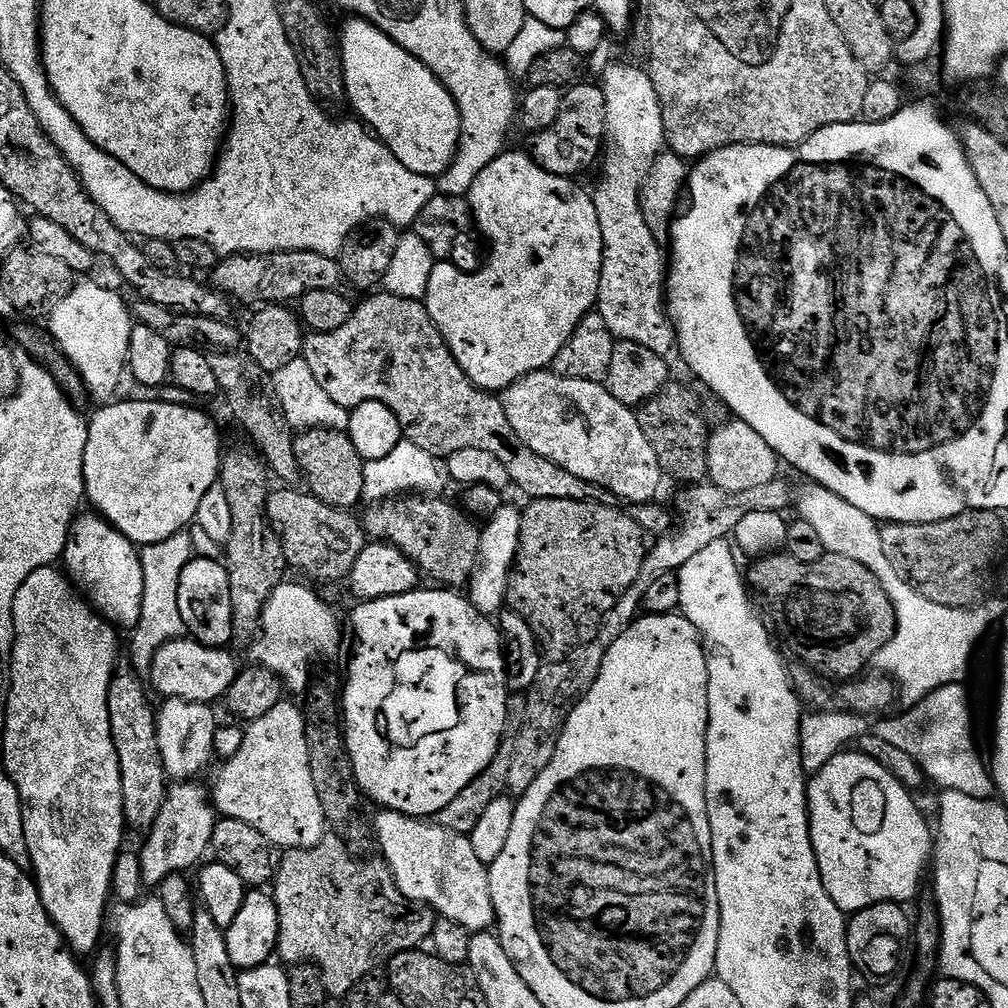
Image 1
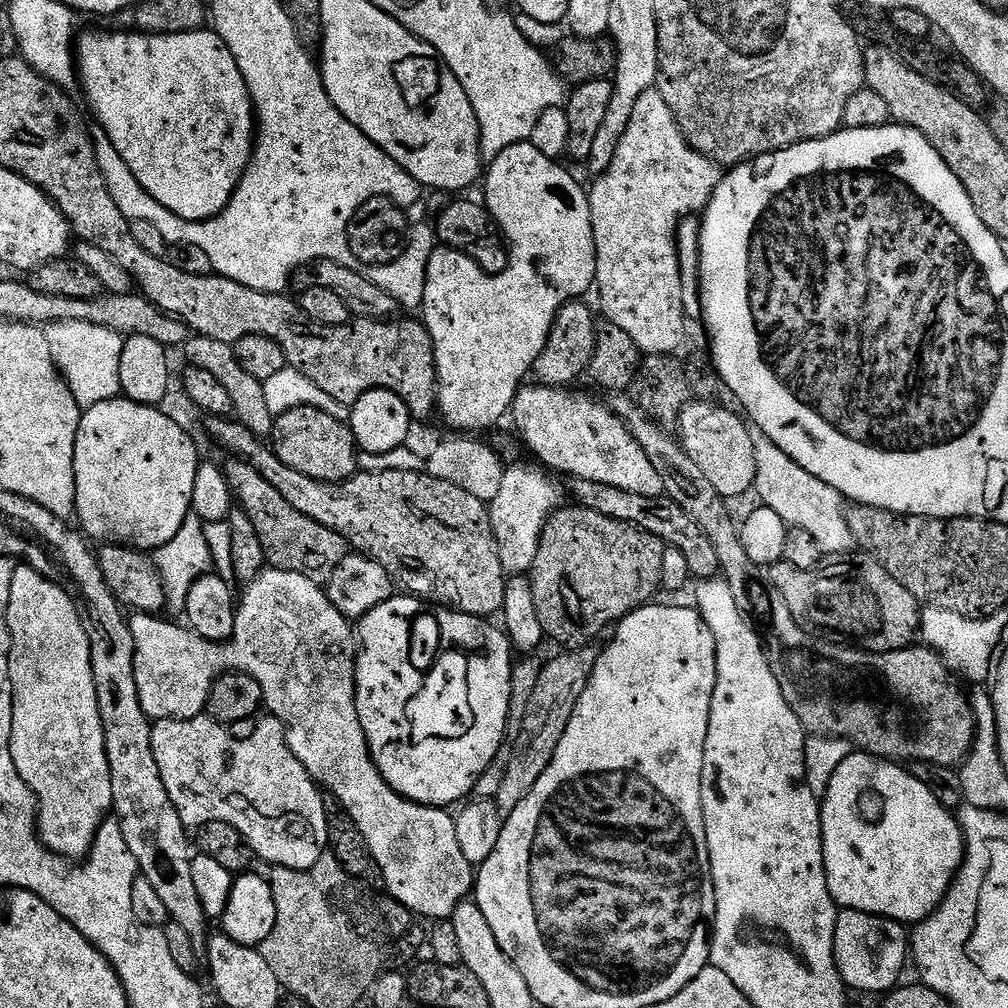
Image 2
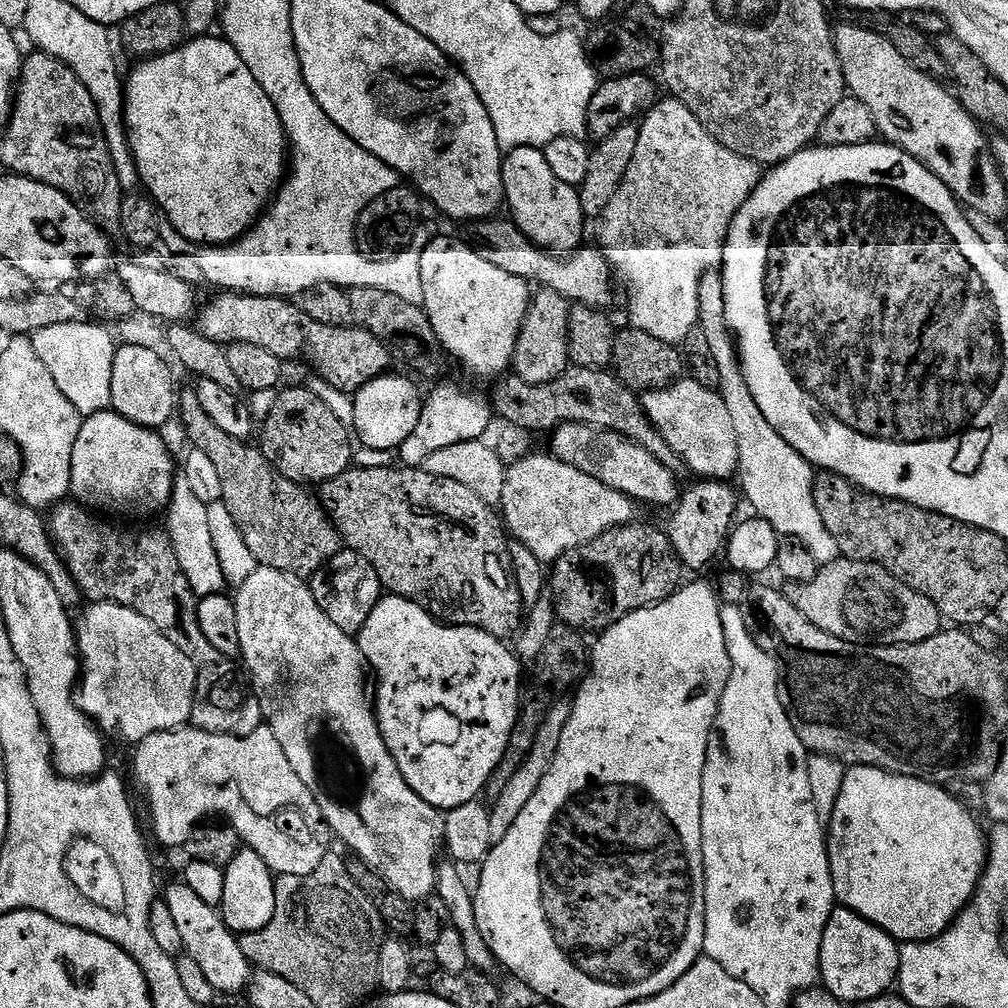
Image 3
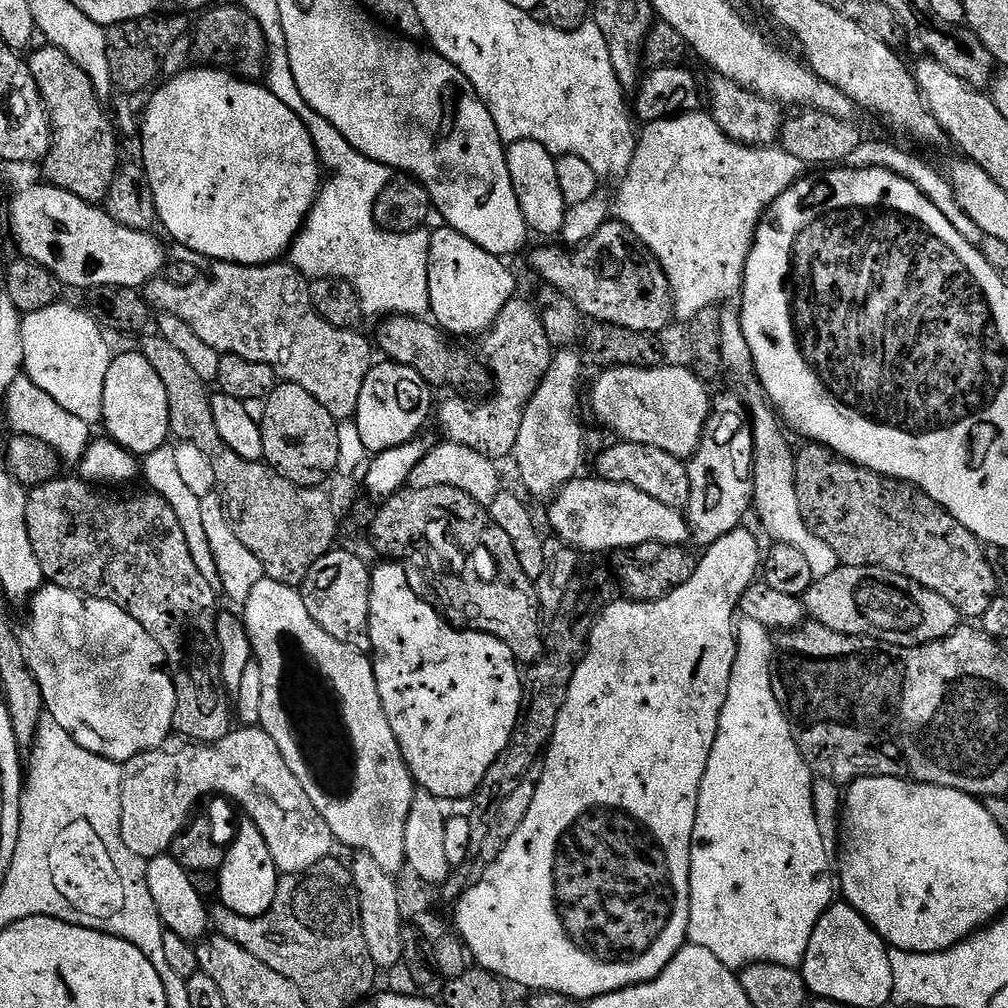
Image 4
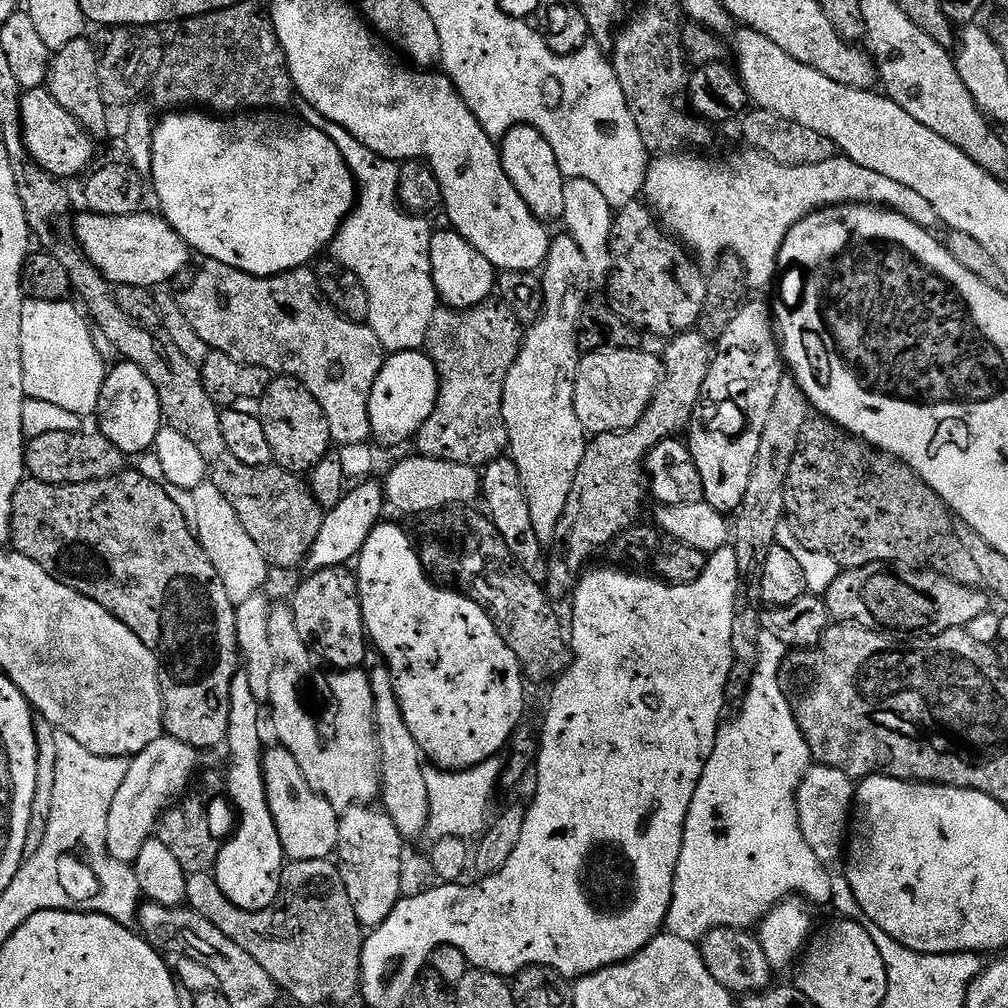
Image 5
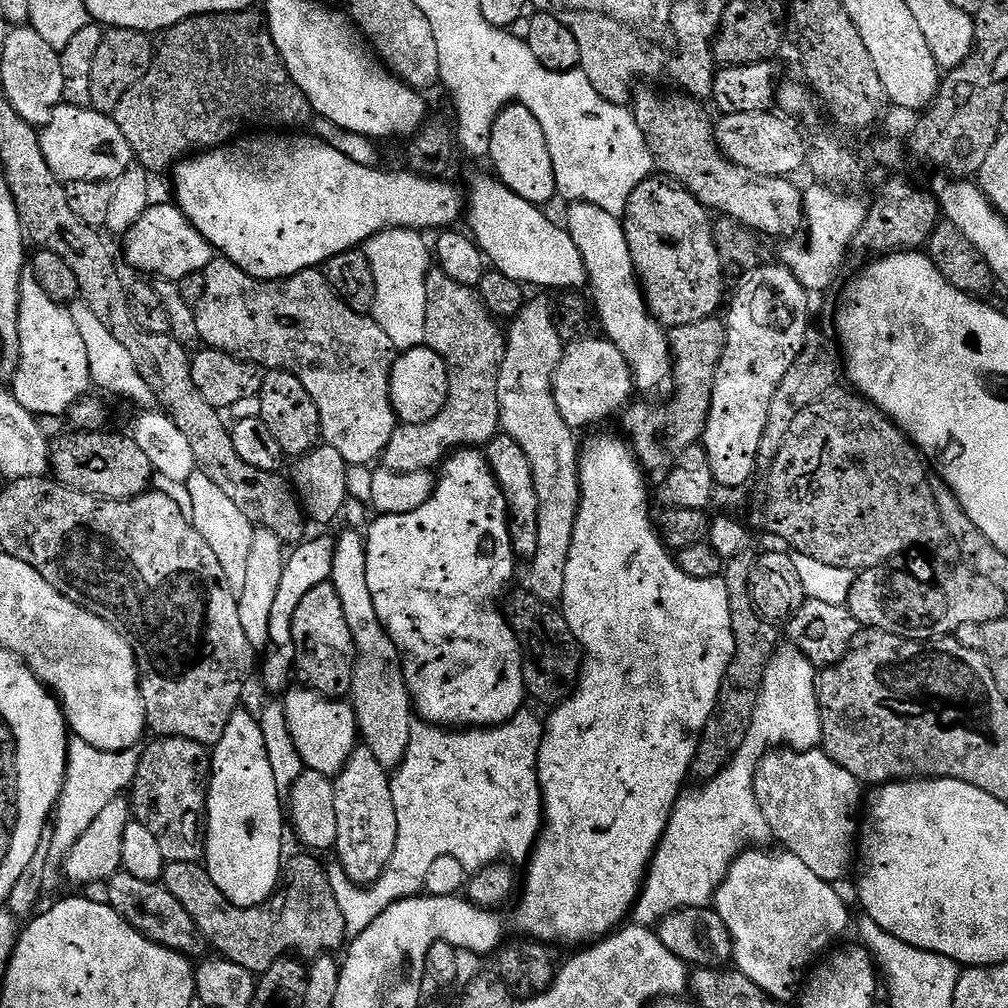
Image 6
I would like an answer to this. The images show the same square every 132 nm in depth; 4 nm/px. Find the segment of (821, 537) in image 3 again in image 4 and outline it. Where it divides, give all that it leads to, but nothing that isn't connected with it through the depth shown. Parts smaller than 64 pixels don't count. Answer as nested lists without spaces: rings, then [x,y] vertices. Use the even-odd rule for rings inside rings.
[[[724,306],[720,308],[720,313],[722,314],[722,362],[727,375],[732,375],[733,382],[740,387],[738,395],[744,405],[748,407],[748,414],[752,421],[752,433],[754,434],[754,454],[752,457],[756,463],[754,466],[754,512],[760,515],[760,524],[768,531],[769,541],[794,546],[806,557],[812,579],[826,578],[826,574],[834,574],[834,570],[841,568],[840,559],[838,554],[834,554],[834,550],[830,550],[830,546],[826,546],[826,542],[822,542],[822,538],[818,538],[818,534],[814,534],[814,530],[810,530],[806,526],[806,522],[802,518],[802,510],[798,506],[798,490],[796,489],[796,452],[788,445],[788,440],[784,437],[785,425],[776,409],[768,403],[768,395],[764,392],[762,382],[756,373],[754,358],[750,354],[750,342],[746,342],[746,338],[742,334],[742,318],[739,307]]]

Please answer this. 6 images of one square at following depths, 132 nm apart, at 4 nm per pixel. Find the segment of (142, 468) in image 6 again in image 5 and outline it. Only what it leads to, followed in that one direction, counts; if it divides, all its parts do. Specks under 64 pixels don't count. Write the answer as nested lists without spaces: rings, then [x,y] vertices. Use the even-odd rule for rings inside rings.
[[[58,430],[55,434],[38,434],[27,441],[24,450],[24,466],[27,475],[38,482],[47,484],[81,484],[88,481],[105,480],[108,477],[116,476],[125,469],[126,457],[124,452],[99,432],[86,434],[87,431],[63,432]]]

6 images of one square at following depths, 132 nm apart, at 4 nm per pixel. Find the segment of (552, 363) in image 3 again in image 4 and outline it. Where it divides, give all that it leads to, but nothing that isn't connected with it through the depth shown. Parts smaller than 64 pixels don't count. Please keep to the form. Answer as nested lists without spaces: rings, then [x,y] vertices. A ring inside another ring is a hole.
[[[514,298],[502,306],[498,318],[483,337],[484,345],[478,348],[494,381],[494,391],[484,398],[489,400],[475,404],[472,401],[475,399],[452,394],[449,400],[441,404],[439,401],[434,412],[435,419],[440,419],[443,439],[447,443],[470,446],[470,450],[476,450],[478,454],[497,462],[503,461],[503,456],[511,457],[515,453],[518,430],[522,430],[524,407],[538,390],[546,370],[550,370],[554,355],[554,345],[550,338],[546,338],[546,326],[542,326],[535,303],[531,299],[520,299]]]

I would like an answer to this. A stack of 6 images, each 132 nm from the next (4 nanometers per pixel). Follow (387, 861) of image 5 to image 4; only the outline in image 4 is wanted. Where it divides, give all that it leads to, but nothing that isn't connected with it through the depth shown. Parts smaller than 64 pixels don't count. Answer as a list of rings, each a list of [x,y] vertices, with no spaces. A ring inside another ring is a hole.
[[[360,854],[355,857],[356,861],[351,861],[350,867],[352,870],[352,885],[356,887],[356,892],[360,897],[358,898],[358,906],[360,907],[360,917],[362,918],[362,934],[366,934],[366,950],[370,950],[370,958],[376,963],[377,969],[384,970],[384,968],[397,968],[399,969],[402,964],[402,934],[404,933],[406,923],[399,916],[398,910],[398,888],[397,888],[397,877],[391,872],[382,870],[382,866],[378,866],[378,862],[374,862],[374,858]]]

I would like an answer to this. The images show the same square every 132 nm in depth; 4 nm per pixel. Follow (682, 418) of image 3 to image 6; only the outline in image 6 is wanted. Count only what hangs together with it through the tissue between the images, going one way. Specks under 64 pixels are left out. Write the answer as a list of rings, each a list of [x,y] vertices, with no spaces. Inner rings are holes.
[[[581,338],[569,343],[552,383],[554,400],[558,402],[558,414],[562,414],[566,426],[574,430],[588,428],[591,424],[600,424],[603,420],[610,419],[634,396],[632,371],[628,369],[626,358],[622,358],[618,346],[614,346],[607,338],[596,339]]]

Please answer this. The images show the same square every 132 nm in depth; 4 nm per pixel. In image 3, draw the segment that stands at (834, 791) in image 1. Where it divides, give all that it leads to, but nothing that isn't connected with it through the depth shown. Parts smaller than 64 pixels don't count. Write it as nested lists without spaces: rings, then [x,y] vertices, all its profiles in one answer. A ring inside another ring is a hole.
[[[852,766],[847,769],[845,780],[842,782],[841,794],[837,798],[837,805],[830,827],[826,832],[828,842],[828,857],[830,858],[830,870],[832,871],[832,881],[834,882],[834,894],[837,901],[843,907],[854,910],[862,918],[874,922],[886,934],[890,934],[897,942],[907,942],[913,944],[919,940],[933,940],[943,934],[960,916],[960,912],[967,904],[972,902],[972,896],[976,892],[977,886],[984,873],[984,864],[988,860],[988,846],[986,843],[986,832],[980,829],[980,824],[975,815],[969,812],[948,793],[947,787],[939,784],[931,784],[918,778],[909,776],[899,776],[886,770],[878,770],[870,766],[861,768]]]

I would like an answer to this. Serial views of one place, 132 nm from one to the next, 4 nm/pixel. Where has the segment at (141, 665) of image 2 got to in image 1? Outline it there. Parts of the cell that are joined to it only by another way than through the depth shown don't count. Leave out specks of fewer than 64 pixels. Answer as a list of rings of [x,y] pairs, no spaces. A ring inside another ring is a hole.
[[[281,582],[268,595],[266,606],[260,615],[260,630],[250,645],[257,665],[279,676],[283,687],[292,692],[307,689],[308,671],[319,656],[332,652],[340,644],[340,624],[326,604],[304,584]],[[191,638],[168,640],[153,656],[150,677],[161,697],[211,705],[225,695],[236,660],[224,648],[211,648]],[[233,667],[233,668],[232,668]],[[232,668],[232,669],[231,669]],[[228,671],[229,676],[228,676]],[[387,810],[377,813],[374,840],[384,851],[383,863],[387,864],[401,894],[428,905],[445,920],[458,922],[467,932],[489,931],[495,925],[496,911],[490,898],[488,868],[478,862],[471,839],[463,832],[446,830],[424,818],[409,818]]]

